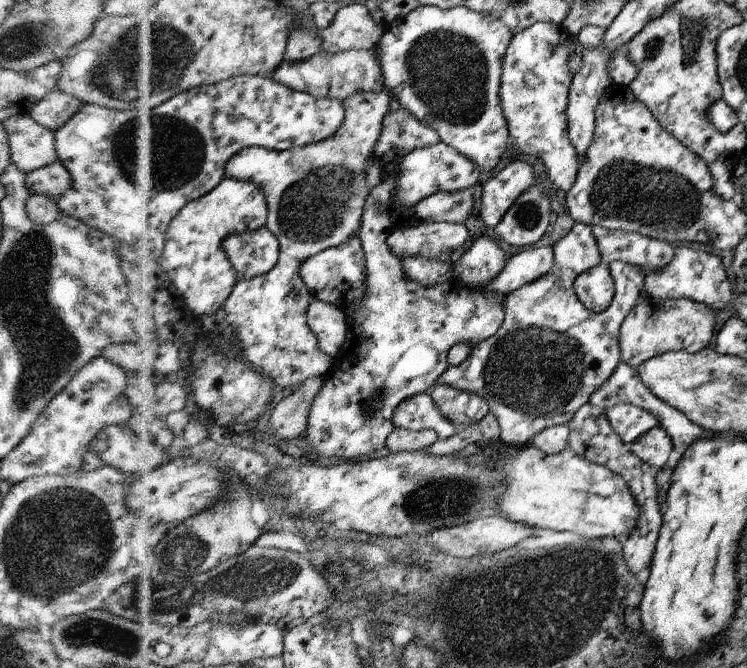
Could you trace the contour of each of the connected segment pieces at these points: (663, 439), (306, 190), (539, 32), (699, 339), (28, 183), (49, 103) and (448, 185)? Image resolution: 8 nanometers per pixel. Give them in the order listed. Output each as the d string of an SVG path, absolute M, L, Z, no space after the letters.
M660 426L651 428L634 443L627 445L636 456L639 456L655 470L663 467L668 462L668 456L674 448L671 437Z
M387 90L370 92L360 91L354 96L351 96L343 101L343 103L347 108L347 118L344 121L343 126L339 128L339 131L332 136L332 138L323 140L319 143L310 143L309 145L303 147L294 147L293 149L288 149L285 151L277 151L276 149L269 149L258 145L255 147L248 147L243 151L240 151L227 166L228 177L243 181L254 181L266 193L268 197L268 224L266 224L266 227L270 228L272 232L275 232L276 236L279 236L279 239L281 240L281 259L278 266L276 266L272 272L269 272L264 276L259 276L249 281L239 281L236 285L235 291L232 293L231 298L227 300L227 303L224 306L227 312L227 320L235 328L236 334L241 339L245 354L251 364L258 366L258 368L263 368L264 372L274 377L277 384L284 387L287 392L301 386L312 377L326 378L328 372L332 370L332 367L334 366L334 357L322 350L319 345L319 336L314 332L314 330L312 330L311 324L309 323L309 311L311 304L314 301L314 296L311 288L304 280L303 266L304 263L306 263L307 260L311 259L314 255L320 254L321 252L331 249L332 247L339 247L340 245L351 241L354 237L361 233L364 224L364 215L367 211L367 200L373 191L369 182L369 168L377 163L377 146L380 142L381 136L383 135L385 120L387 119L389 113L389 96Z
M544 21L516 33L503 56L499 92L514 147L520 153L536 156L552 184L566 194L578 179L581 162L578 150L571 143L567 119L570 86L574 80L570 66L573 38L573 33L566 32L563 26Z
M646 297L632 308L623 320L619 340L622 343L622 362L638 368L653 356L668 351L688 351L697 353L710 344L714 336L716 314L711 305L690 299L656 299Z
M60 162L36 169L25 176L25 186L30 193L35 193L35 197L50 197L59 198L72 186L70 171Z
M55 88L30 108L29 115L38 124L56 132L81 109L83 103L74 95Z
M444 142L416 149L410 155L406 155L399 164L394 201L404 208L412 207L435 192L460 191L472 187L478 180L479 170L475 161Z

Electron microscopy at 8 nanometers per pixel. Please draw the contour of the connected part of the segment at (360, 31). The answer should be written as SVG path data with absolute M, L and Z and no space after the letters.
M364 3L346 5L334 24L323 35L323 48L337 53L348 49L377 50L385 35L385 25L378 24Z

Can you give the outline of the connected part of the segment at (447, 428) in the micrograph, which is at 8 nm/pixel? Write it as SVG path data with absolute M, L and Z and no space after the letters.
M429 392L412 395L404 399L394 410L394 428L413 431L432 429L440 438L451 437L458 431L456 424L445 417L436 406Z

